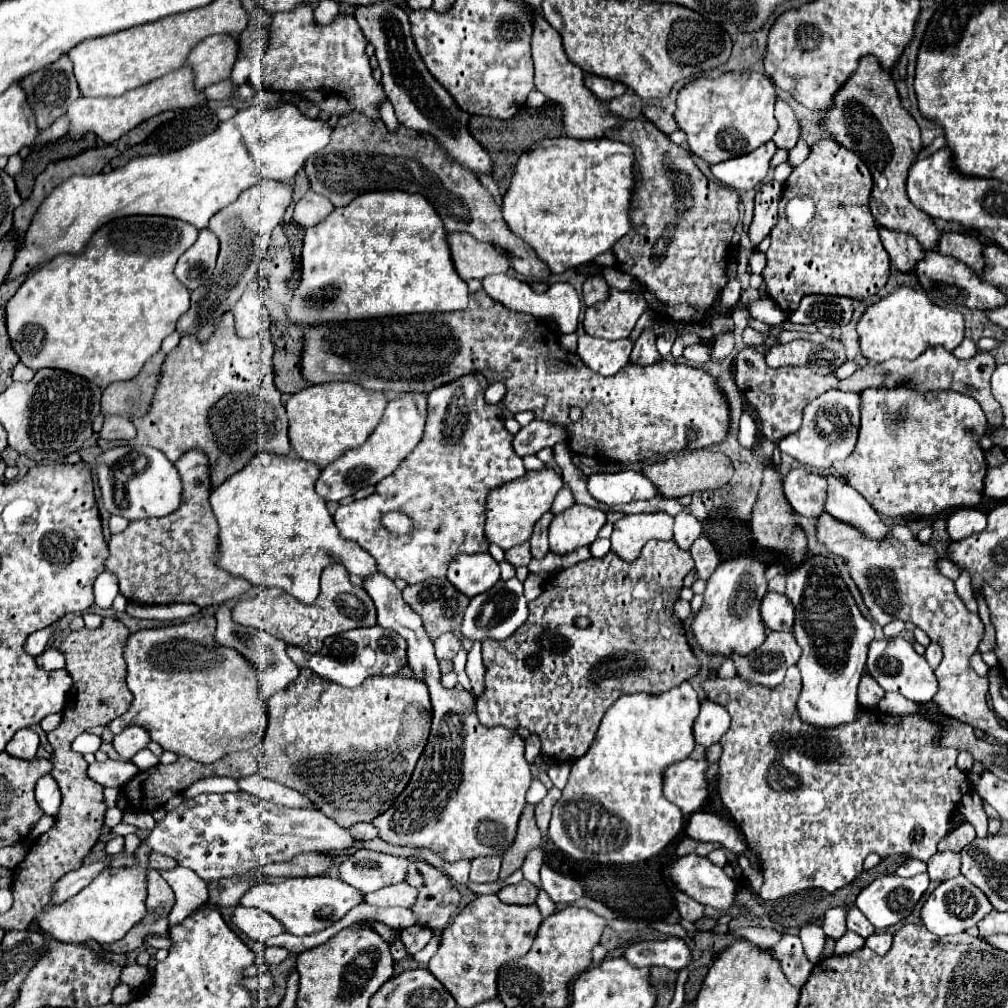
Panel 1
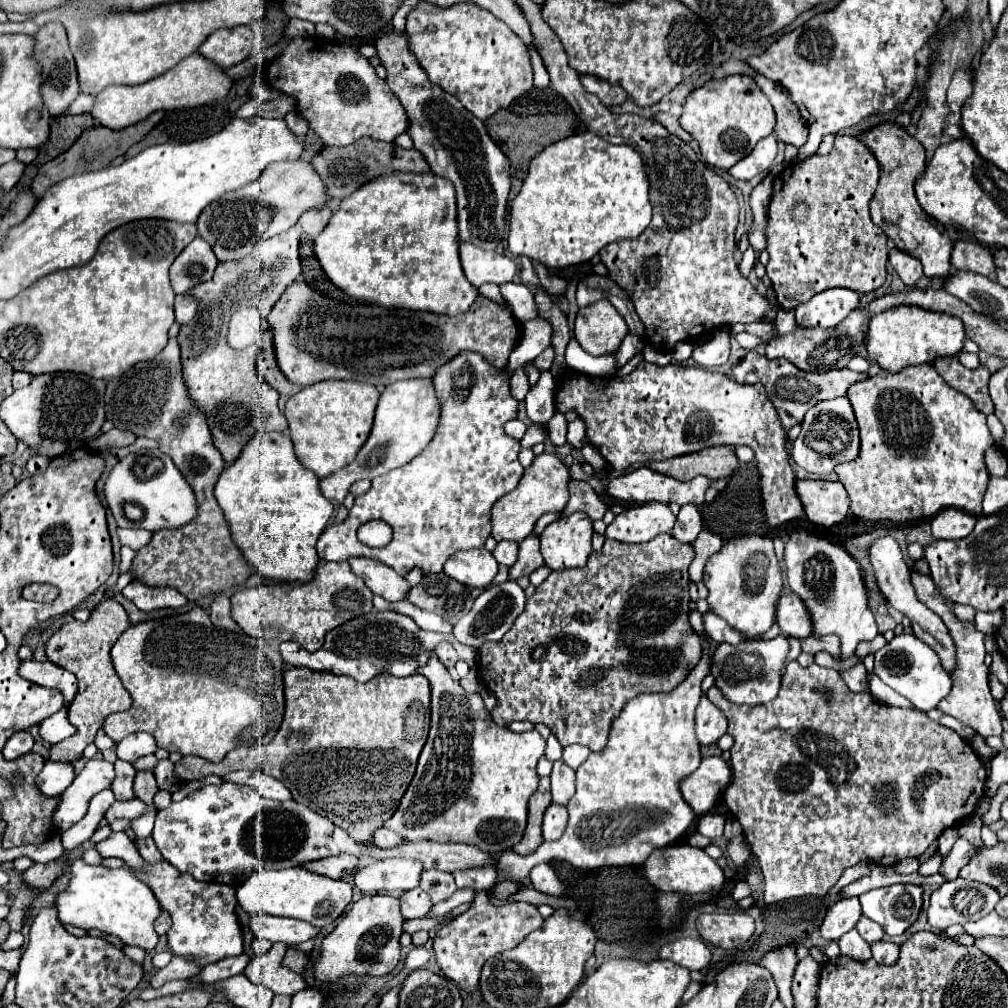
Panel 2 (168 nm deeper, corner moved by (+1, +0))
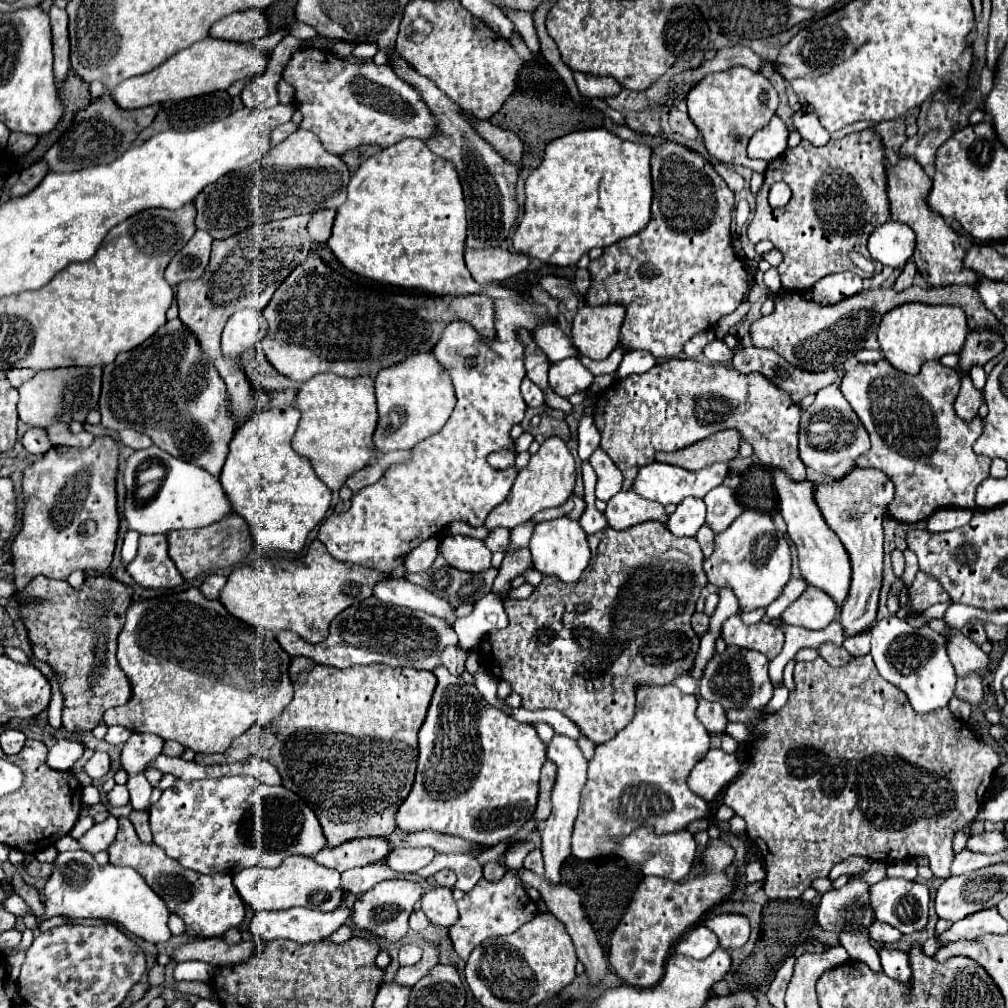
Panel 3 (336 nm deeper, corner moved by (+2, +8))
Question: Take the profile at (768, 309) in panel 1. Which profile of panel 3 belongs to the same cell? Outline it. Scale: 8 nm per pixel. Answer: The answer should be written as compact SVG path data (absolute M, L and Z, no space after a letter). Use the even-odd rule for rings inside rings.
M663 143L653 149L651 159L653 173L653 207L651 221L639 235L631 235L611 247L599 259L589 263L591 289L585 295L587 305L617 303L627 311L621 327L619 345L625 353L643 349L655 359L673 359L683 351L683 345L699 331L713 327L721 317L733 313L739 303L745 301L749 291L747 271L737 259L731 245L731 215L733 215L733 191L713 169L713 165L699 153L685 145Z

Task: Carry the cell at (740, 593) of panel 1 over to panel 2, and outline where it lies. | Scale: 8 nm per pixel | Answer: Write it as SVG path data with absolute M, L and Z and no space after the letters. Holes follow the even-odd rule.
M736 537L730 539L704 567L704 585L708 587L708 607L722 617L732 629L746 635L746 639L762 637L774 623L776 601L782 593L780 565L774 555L770 537Z

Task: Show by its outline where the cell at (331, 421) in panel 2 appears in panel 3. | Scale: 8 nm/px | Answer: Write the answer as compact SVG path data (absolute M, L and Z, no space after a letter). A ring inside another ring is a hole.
M319 373L307 383L299 387L297 393L297 409L301 411L301 421L297 425L297 431L293 435L293 449L309 457L313 463L313 469L317 471L319 479L333 489L339 491L345 481L359 469L367 467L373 455L377 453L377 447L373 443L373 433L377 427L377 403L375 403L375 391L373 391L373 379L371 377L339 377L335 373Z

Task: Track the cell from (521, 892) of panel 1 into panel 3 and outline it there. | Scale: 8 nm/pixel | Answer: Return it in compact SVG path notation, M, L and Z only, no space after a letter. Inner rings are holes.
M485 863L483 865L483 877L489 881L499 881L505 875L505 865L501 863Z

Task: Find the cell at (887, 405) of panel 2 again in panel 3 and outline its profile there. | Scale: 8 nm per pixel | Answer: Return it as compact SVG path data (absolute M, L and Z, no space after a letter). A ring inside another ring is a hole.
M881 359L877 363L859 363L843 375L839 387L871 435L871 449L857 459L857 467L877 467L895 483L895 499L889 505L891 517L905 523L917 523L941 507L975 509L975 489L989 477L991 459L973 451L973 443L983 433L983 421L979 417L963 421L955 415L953 403L961 387L957 369L947 369L939 361L927 361L919 375L907 375L895 371L891 363Z

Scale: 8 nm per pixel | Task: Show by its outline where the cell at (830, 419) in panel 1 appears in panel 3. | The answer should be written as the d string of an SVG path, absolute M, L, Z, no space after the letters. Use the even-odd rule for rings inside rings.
M833 383L817 393L815 403L803 411L801 429L799 429L799 457L805 467L821 471L831 479L843 479L847 471L855 469L855 459L867 453L871 447L869 435L839 391L839 385Z

